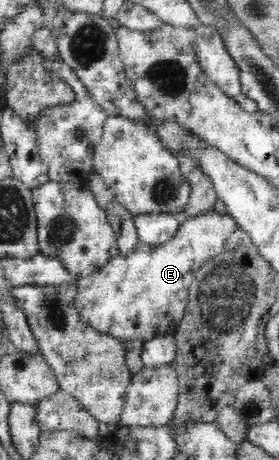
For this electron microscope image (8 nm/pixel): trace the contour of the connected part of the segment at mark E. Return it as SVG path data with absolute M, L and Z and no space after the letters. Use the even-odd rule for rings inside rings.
M215 211L207 215L199 215L195 219L184 219L180 224L177 236L166 243L152 245L145 241L138 241L127 254L119 254L103 264L95 273L80 278L72 297L72 309L80 323L89 326L99 333L109 334L124 343L137 341L151 341L163 336L175 336L183 321L183 313L189 305L189 291L197 271L216 255L223 253L227 239L237 229L229 215L219 215Z

